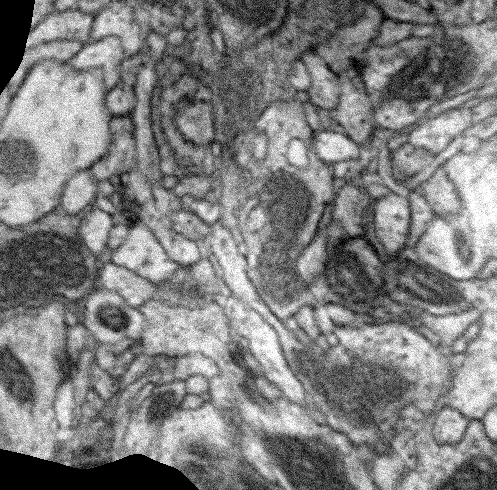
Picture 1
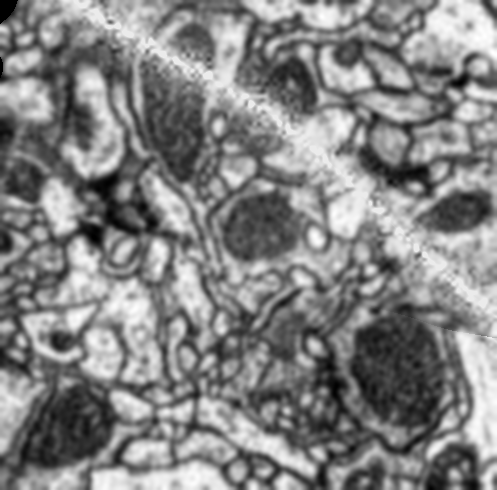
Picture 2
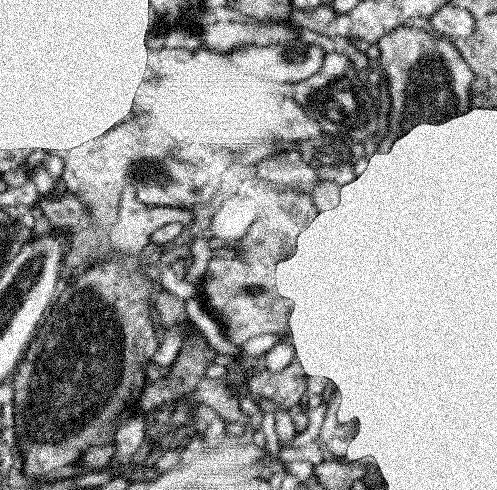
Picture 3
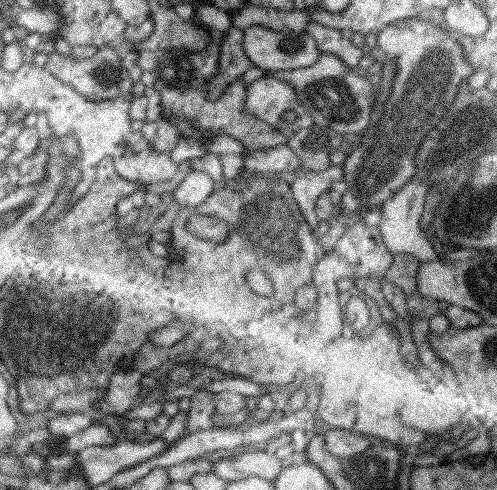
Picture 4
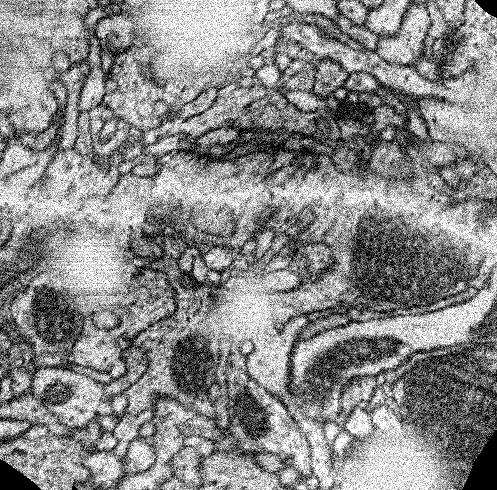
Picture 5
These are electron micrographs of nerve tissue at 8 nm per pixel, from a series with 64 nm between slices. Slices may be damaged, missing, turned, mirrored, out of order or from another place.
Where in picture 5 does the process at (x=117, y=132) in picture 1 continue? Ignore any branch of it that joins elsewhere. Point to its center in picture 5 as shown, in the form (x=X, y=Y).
(x=304, y=0)

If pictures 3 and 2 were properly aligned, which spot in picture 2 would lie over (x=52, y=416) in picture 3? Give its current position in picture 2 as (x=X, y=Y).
(x=407, y=406)

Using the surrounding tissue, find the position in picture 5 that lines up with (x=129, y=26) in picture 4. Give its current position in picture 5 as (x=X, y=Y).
(x=201, y=454)

